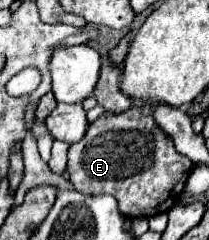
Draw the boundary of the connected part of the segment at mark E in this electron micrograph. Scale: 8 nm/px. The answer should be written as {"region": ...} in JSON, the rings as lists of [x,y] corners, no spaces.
{"region":[[[135,105],[125,113],[119,113],[119,115],[103,113],[97,121],[93,121],[87,129],[87,135],[79,143],[73,143],[69,147],[67,169],[71,175],[69,181],[73,183],[77,191],[87,193],[87,195],[109,193],[117,197],[119,211],[125,217],[133,219],[133,217],[153,217],[153,215],[169,211],[177,203],[179,195],[183,193],[185,181],[189,173],[193,171],[193,161],[177,153],[177,149],[173,147],[173,141],[165,135],[165,131],[157,127],[153,117],[145,113],[145,109]]]}

